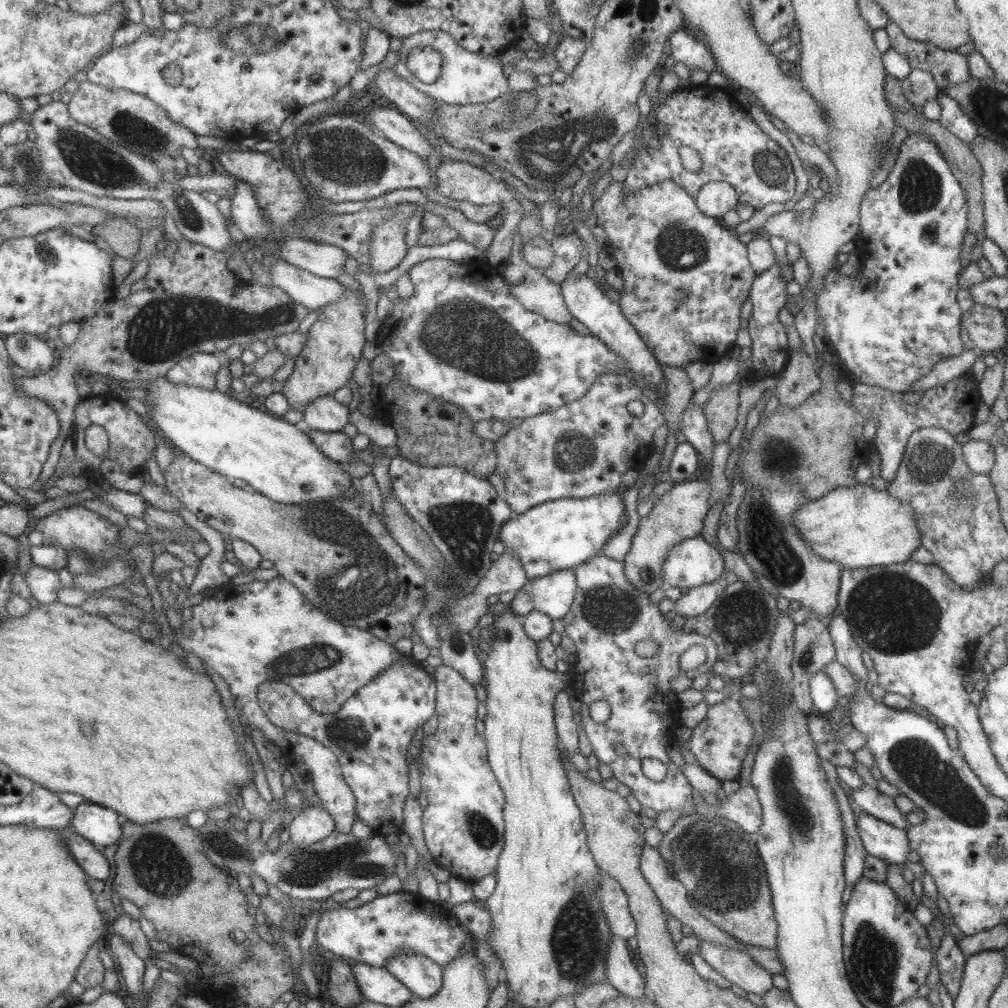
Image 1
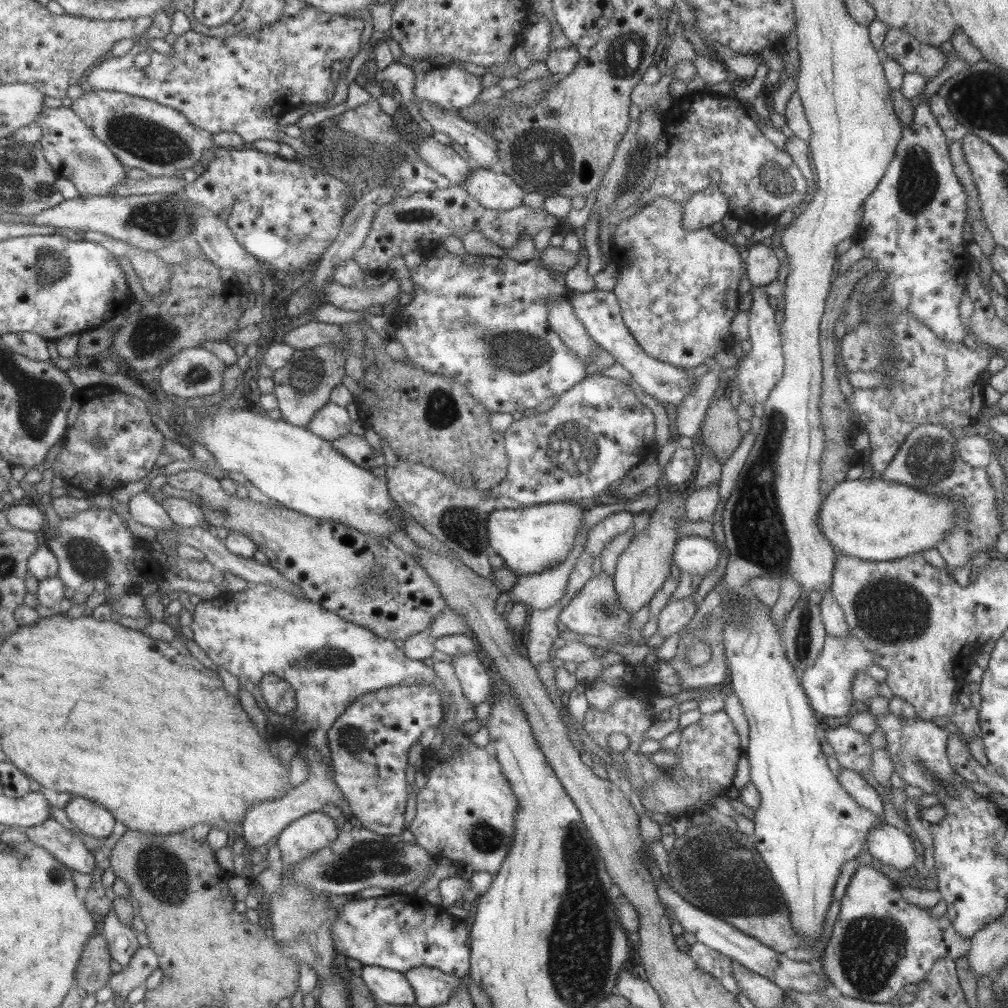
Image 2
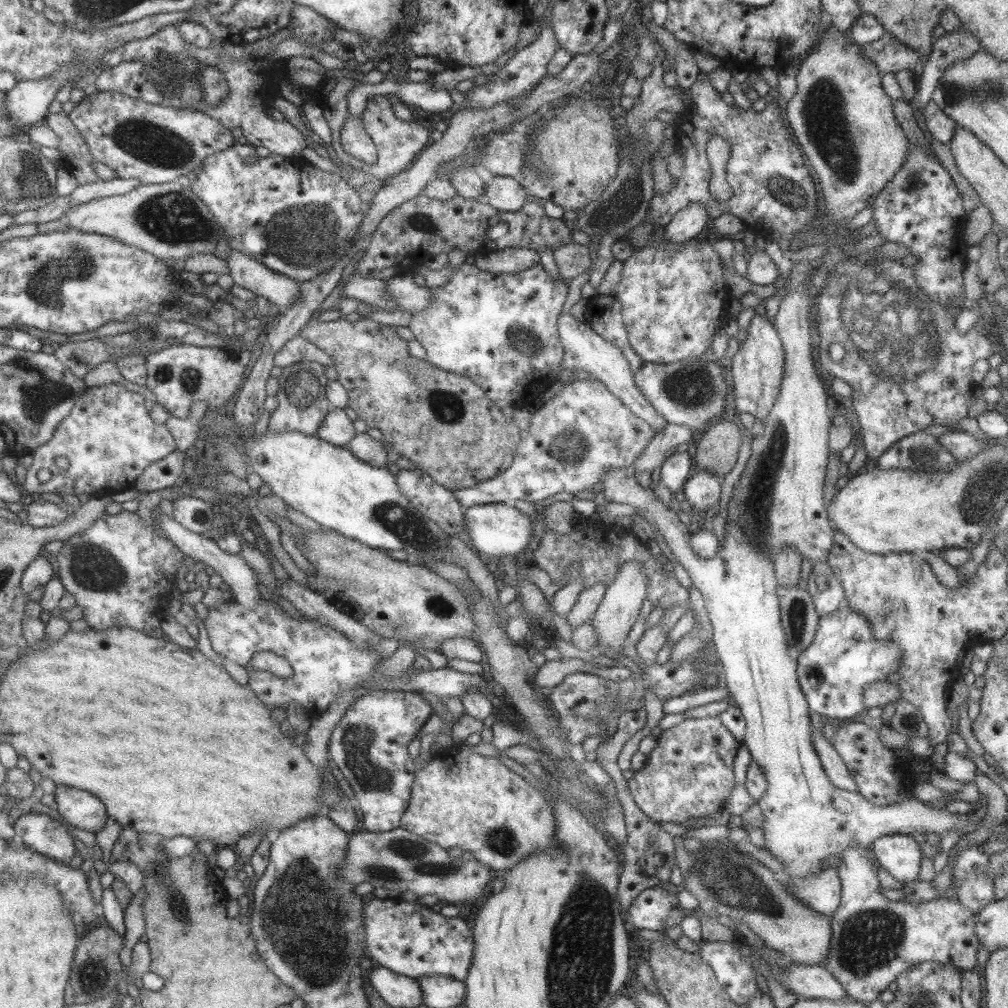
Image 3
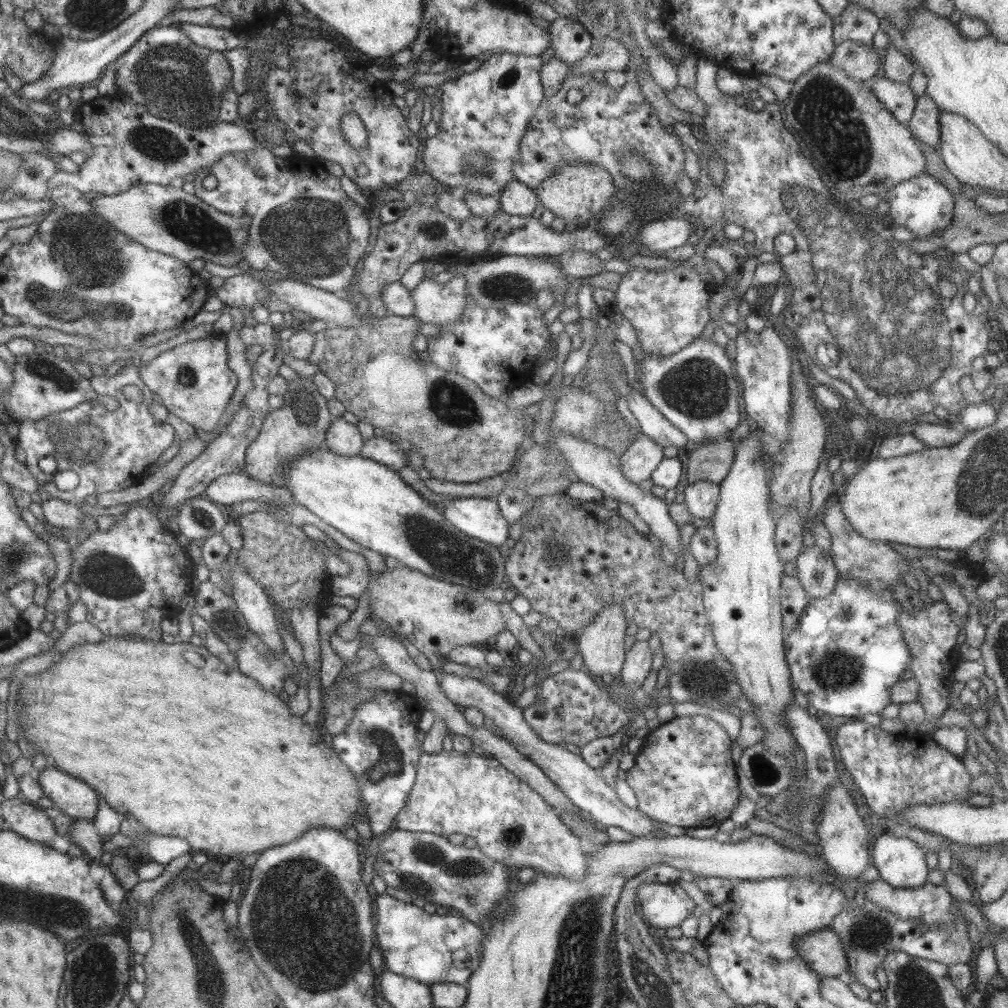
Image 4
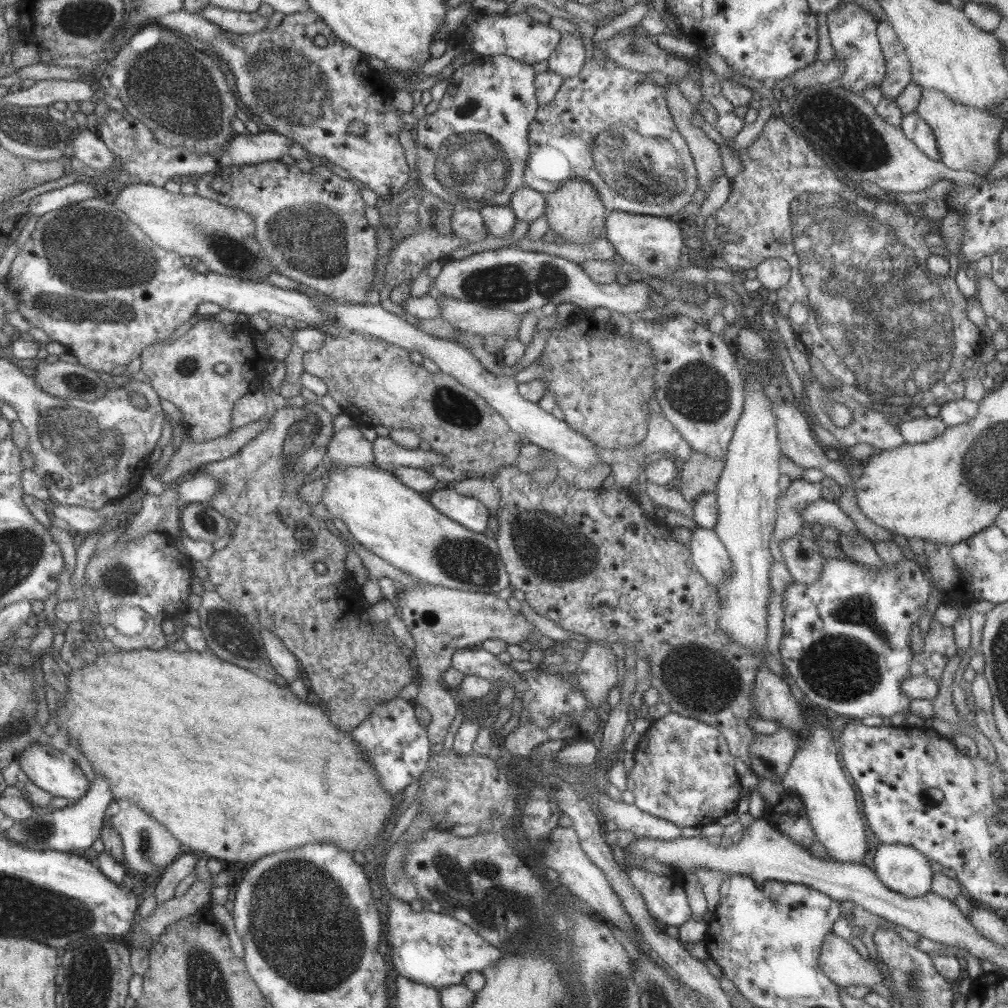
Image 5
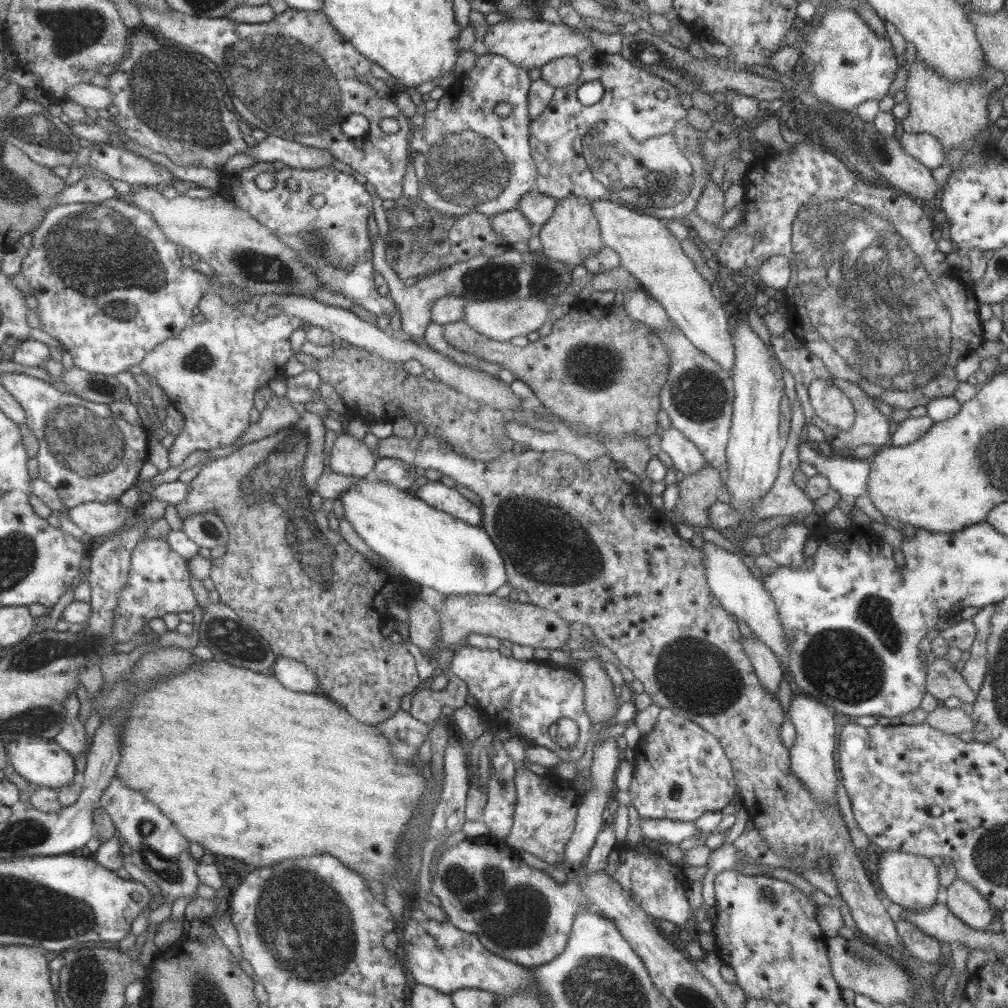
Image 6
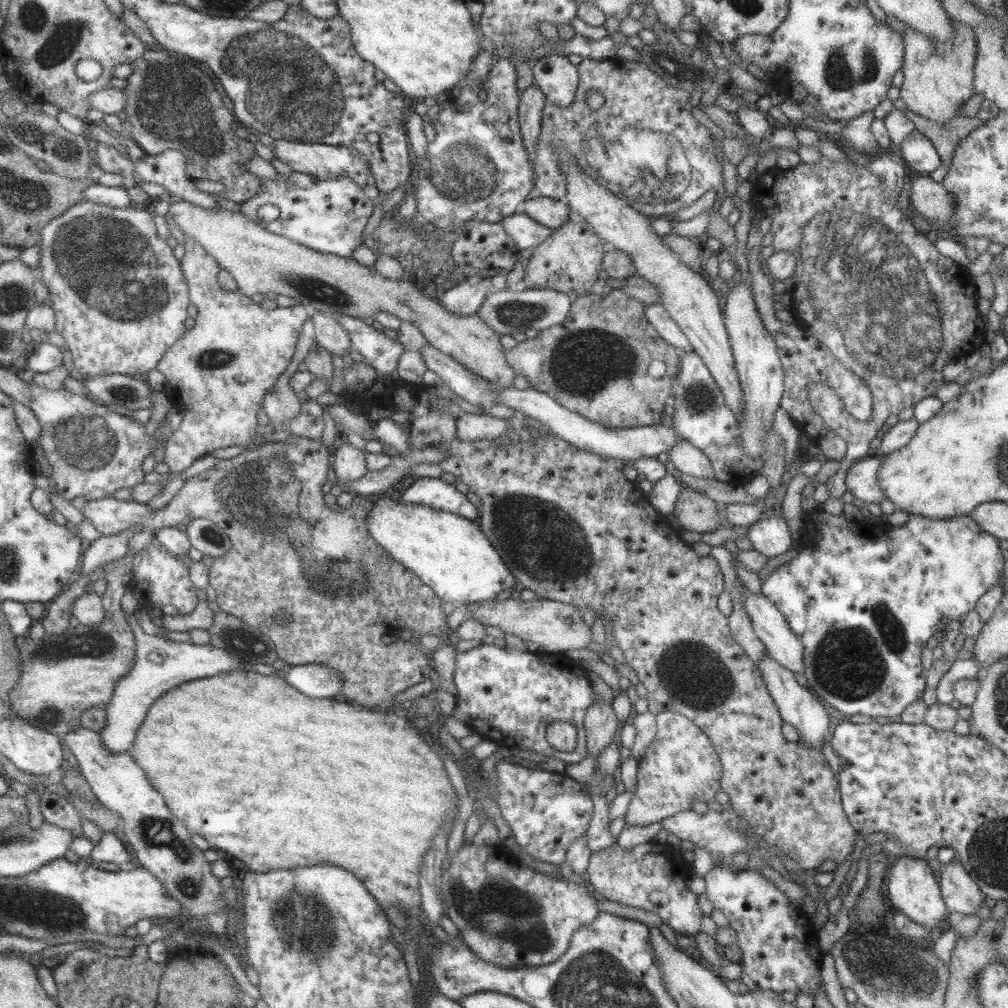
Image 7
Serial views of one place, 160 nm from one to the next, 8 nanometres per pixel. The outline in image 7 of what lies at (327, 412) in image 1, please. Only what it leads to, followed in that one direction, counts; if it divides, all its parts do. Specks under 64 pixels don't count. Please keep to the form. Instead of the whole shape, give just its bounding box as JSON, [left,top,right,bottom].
[331,441,367,482]

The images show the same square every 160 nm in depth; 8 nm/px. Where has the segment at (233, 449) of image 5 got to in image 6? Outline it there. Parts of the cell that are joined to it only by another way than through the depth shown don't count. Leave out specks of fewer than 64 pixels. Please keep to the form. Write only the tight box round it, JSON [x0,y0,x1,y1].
[234,395,300,444]

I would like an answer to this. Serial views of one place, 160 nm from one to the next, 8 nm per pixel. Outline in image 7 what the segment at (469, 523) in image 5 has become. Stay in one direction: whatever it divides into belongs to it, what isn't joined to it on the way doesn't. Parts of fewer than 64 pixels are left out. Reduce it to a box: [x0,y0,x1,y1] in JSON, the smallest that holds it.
[398,477,479,521]

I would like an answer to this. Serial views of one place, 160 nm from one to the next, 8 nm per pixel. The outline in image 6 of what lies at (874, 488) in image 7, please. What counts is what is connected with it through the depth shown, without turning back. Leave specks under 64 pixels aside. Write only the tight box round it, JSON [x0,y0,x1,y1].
[798,440,870,499]

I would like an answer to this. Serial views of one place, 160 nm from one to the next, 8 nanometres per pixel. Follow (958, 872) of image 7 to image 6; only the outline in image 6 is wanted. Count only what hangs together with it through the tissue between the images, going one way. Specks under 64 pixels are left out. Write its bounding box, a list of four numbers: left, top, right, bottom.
[945,878,997,931]

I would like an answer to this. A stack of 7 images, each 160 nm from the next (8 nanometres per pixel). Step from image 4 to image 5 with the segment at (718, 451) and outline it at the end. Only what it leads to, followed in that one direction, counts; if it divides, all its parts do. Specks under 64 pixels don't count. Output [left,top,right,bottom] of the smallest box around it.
[678,450,724,503]

